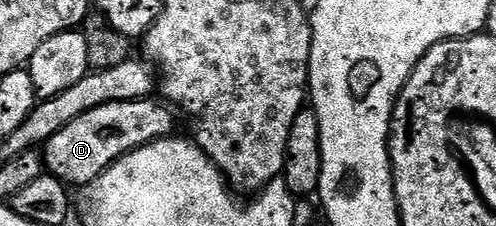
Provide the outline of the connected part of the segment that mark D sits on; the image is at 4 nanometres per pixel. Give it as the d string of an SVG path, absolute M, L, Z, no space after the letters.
M148 98L109 102L105 106L97 106L97 110L89 110L89 114L81 114L81 118L73 118L69 126L57 130L57 134L42 145L41 155L46 171L68 186L90 186L110 164L127 152L154 140L168 139L174 133L171 131L175 128L176 113L166 103L154 104L153 101Z

